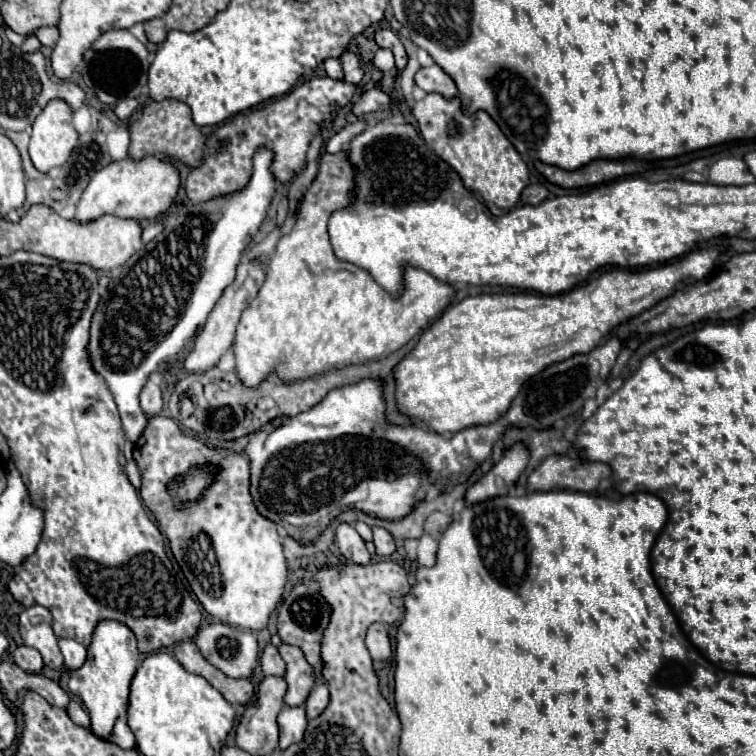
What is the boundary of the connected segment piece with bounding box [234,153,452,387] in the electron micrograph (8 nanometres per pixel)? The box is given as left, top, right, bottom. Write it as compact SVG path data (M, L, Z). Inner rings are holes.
M346 153L328 155L320 159L320 169L300 205L296 225L288 235L282 235L276 243L276 251L266 265L266 281L258 291L258 297L244 309L234 337L236 375L244 387L258 387L270 375L276 375L284 385L302 383L306 379L318 379L328 371L338 371L348 365L366 361L380 361L390 353L406 345L418 329L428 325L448 303L452 287L434 279L426 271L406 269L404 293L400 299L392 299L376 281L350 263L340 263L332 255L328 239L328 215L352 201L352 165L346 161Z

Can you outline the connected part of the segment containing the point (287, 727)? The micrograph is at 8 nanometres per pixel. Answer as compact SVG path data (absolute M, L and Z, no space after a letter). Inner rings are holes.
M284 707L278 719L280 725L280 749L290 747L292 743L298 743L304 737L308 717L304 707Z

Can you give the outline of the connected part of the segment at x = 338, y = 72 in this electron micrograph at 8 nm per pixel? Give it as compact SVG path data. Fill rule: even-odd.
M332 57L324 59L324 69L326 69L328 77L332 77L332 79L342 79L342 77L344 77L342 67L340 67L340 61L338 61L338 59L332 59Z

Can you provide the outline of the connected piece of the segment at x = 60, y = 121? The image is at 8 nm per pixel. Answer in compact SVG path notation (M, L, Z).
M54 99L36 117L28 153L40 173L48 173L52 167L64 165L76 147L78 133L70 125L70 115L72 109L68 103Z

